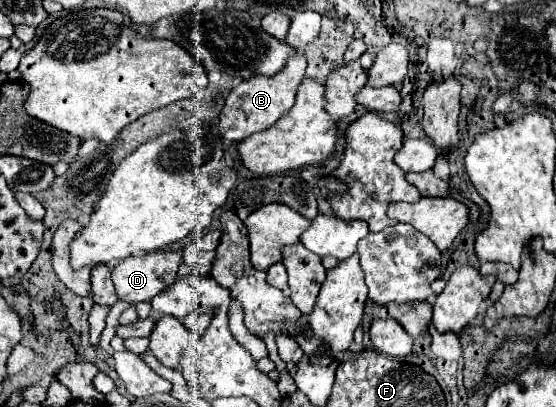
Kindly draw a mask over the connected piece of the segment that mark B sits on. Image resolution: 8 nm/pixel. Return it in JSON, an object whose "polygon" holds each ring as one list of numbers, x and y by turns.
{"polygon":[[298,53,296,57,292,57,286,63,286,67,278,75,274,75,274,77,254,75,252,79,242,81,238,87,234,87,230,91,230,95,226,97,224,109,220,113,220,125,218,125,220,137,232,139,232,141,242,141,248,135,264,131,272,123,276,123,276,119,280,119,282,115,286,115,292,109,292,103,296,101,296,87,302,83,304,71,306,71,306,57,302,53]]}

